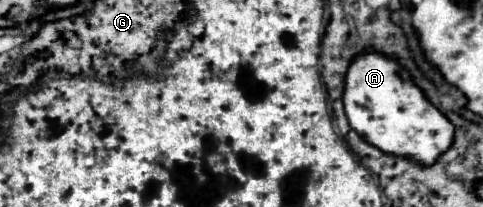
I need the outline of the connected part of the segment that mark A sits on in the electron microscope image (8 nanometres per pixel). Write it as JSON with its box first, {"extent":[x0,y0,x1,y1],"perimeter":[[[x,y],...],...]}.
{"extent":[344,51,454,167],"perimeter":[[[368,51],[356,57],[346,75],[344,107],[350,127],[380,151],[396,157],[408,157],[424,167],[436,163],[454,141],[454,125],[424,97],[402,69],[400,61]]]}

